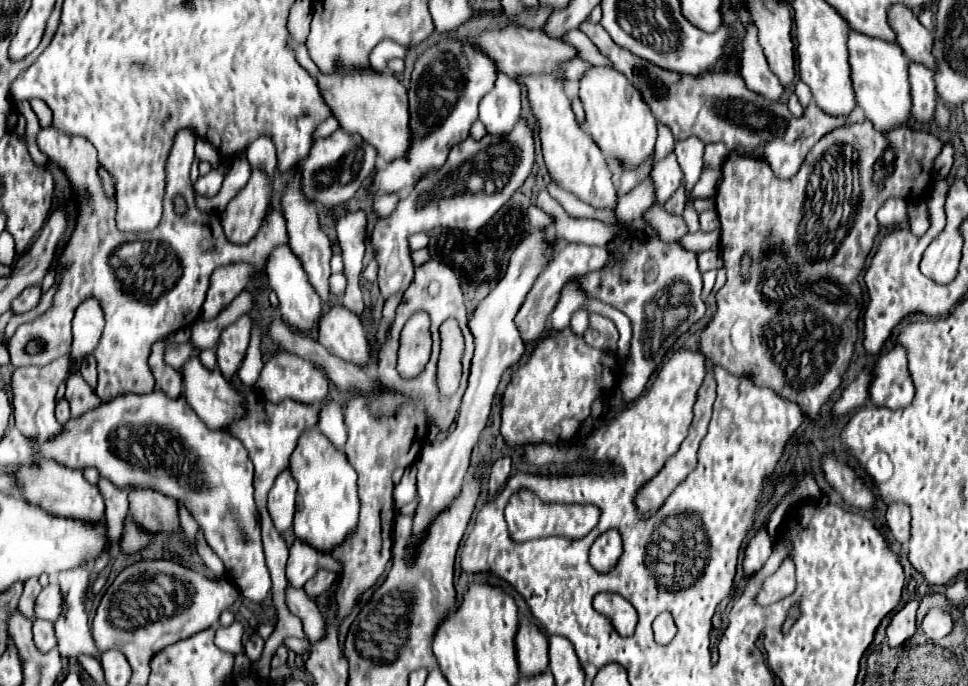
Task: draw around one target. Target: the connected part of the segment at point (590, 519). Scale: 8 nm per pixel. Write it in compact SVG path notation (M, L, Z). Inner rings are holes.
M522 490L512 494L506 506L506 522L510 538L516 542L526 542L532 538L544 536L566 536L566 538L584 538L600 520L600 508L596 504L544 504L534 492Z

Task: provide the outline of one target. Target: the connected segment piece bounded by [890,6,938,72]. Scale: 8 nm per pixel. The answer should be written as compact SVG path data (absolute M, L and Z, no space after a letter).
M890 8L890 22L894 24L894 30L898 32L898 44L906 52L906 56L916 62L924 64L932 72L938 70L938 62L932 54L934 36L930 30L926 30L918 18L908 8Z

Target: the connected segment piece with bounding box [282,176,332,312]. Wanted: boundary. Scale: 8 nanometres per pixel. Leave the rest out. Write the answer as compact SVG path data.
M294 176L288 184L288 190L284 192L282 196L282 210L284 210L284 216L288 220L288 236L290 236L290 248L292 252L298 256L298 260L302 262L302 268L306 270L308 274L308 280L310 284L314 286L314 290L318 292L318 296L322 298L322 306L324 306L324 312L328 312L332 308L330 300L332 300L332 294L330 294L330 258L332 258L332 244L328 240L328 236L320 230L320 224L318 224L318 216L316 216L316 208L314 204L310 204L306 200L306 196L302 196L302 188L298 188L298 176Z

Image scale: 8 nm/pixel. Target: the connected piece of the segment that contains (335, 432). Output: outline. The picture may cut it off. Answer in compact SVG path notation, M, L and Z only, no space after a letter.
M328 402L320 408L318 430L336 448L344 448L344 444L346 444L346 424L344 424L344 416L342 416L342 406L338 402Z

